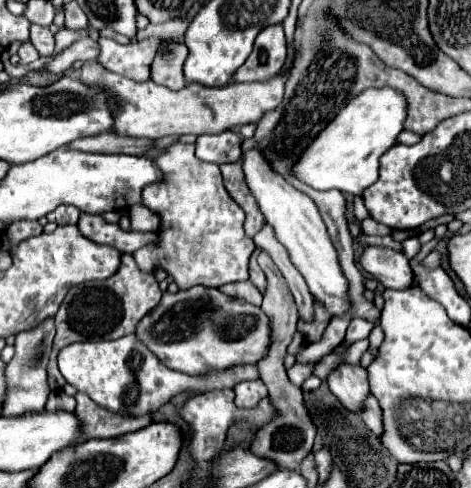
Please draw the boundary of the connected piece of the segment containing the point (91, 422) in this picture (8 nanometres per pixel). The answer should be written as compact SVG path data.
M77 394L75 416L79 418L79 438L77 444L91 438L115 438L127 432L135 432L151 424L151 416L119 416L109 410L95 406L85 394Z

